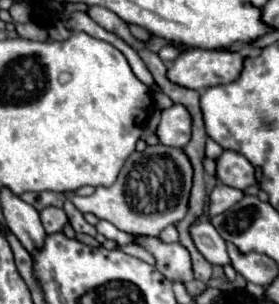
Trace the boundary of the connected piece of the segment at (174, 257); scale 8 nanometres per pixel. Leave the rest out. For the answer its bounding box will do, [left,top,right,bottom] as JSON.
[136,236,192,282]

